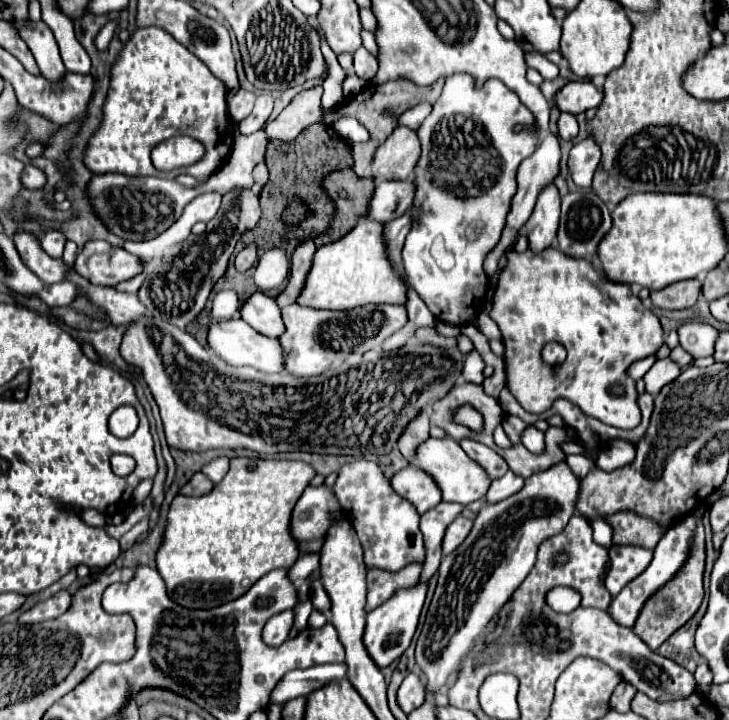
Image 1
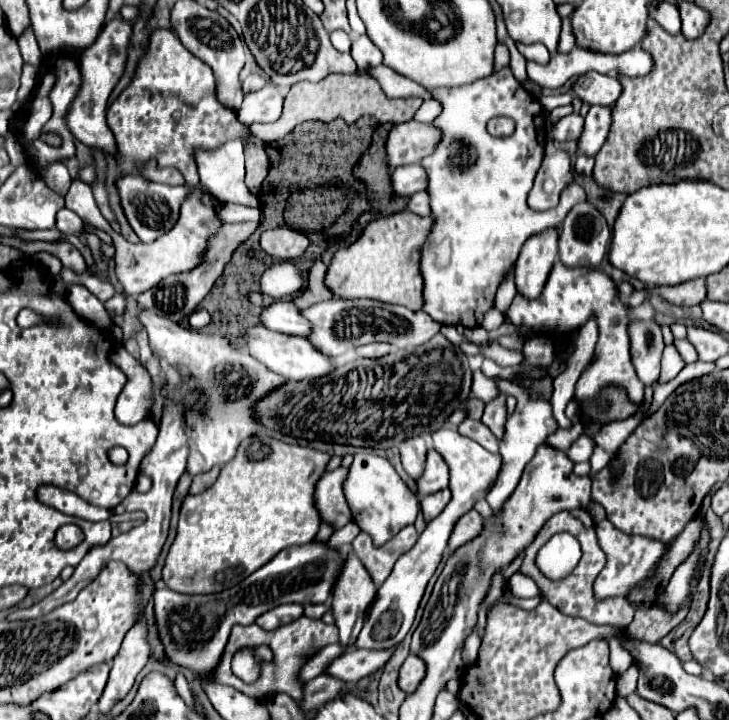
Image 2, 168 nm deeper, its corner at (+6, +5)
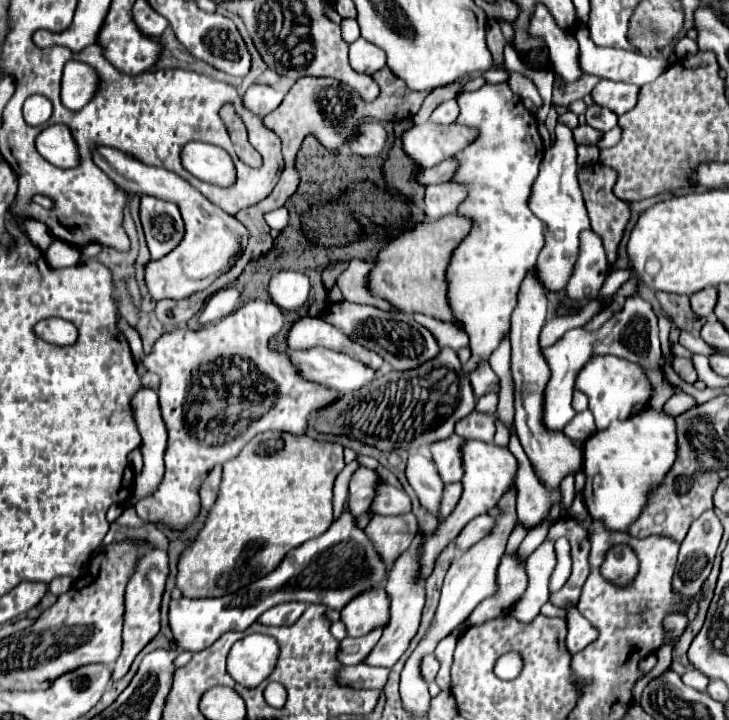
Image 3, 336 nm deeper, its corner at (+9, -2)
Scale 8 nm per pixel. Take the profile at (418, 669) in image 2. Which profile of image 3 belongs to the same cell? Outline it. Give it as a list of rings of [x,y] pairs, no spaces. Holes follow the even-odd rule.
[[[428,654],[428,656],[424,656],[424,658],[422,658],[420,674],[422,674],[422,678],[424,678],[426,682],[432,682],[432,680],[436,678],[438,668],[440,668],[440,664],[438,664],[438,660],[434,658],[434,654]]]

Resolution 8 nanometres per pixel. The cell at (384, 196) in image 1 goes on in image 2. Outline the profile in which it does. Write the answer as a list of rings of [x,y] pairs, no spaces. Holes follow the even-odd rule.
[[[421,165],[397,167],[391,173],[391,181],[393,181],[393,191],[401,197],[411,197],[429,185],[429,179],[427,179],[425,169]]]

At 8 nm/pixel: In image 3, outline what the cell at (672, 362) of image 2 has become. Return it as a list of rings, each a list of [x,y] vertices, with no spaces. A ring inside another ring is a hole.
[[[674,358],[674,372],[688,384],[696,382],[696,370],[688,358]]]

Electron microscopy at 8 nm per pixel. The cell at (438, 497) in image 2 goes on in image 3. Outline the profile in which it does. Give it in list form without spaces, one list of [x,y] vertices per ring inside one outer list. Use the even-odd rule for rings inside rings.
[[[460,482],[450,484],[450,486],[444,486],[442,500],[440,500],[440,510],[438,510],[438,516],[440,518],[446,518],[454,510],[454,506],[458,504],[460,494],[462,494],[462,484]]]

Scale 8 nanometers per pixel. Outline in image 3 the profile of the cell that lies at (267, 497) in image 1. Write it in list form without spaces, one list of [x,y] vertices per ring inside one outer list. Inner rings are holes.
[[[264,432],[252,438],[236,458],[224,462],[218,498],[208,512],[206,524],[178,558],[176,588],[182,596],[218,598],[232,594],[238,588],[270,574],[290,548],[324,534],[332,524],[332,486],[342,468],[344,458],[340,444],[316,442],[308,436],[294,436],[286,432]]]

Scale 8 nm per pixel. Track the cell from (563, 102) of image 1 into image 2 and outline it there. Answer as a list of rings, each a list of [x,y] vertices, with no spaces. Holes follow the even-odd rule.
[[[589,71],[579,77],[573,91],[589,105],[611,105],[621,95],[621,81],[597,71]]]

